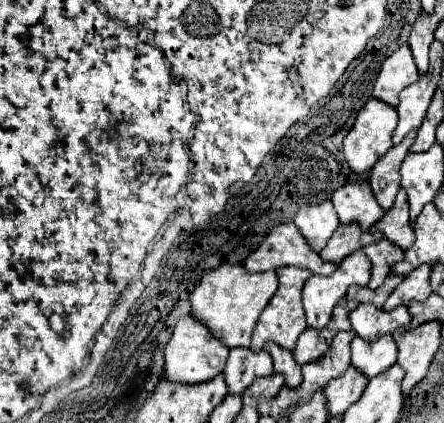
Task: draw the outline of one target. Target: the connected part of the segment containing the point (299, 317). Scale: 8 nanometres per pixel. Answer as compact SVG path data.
M281 267L281 271L277 271L279 277L279 289L273 295L273 299L269 301L269 305L263 309L261 317L257 319L257 325L253 329L251 335L251 349L259 351L263 349L263 345L267 341L275 341L277 345L285 347L285 349L295 349L295 341L301 335L301 331L307 327L305 323L305 311L301 305L301 291L305 281L311 277L311 271L307 269L297 269L297 267Z

